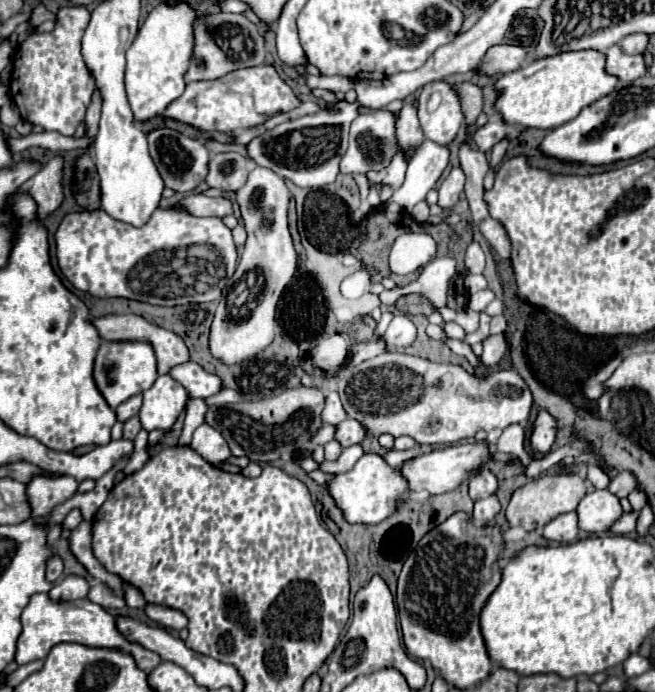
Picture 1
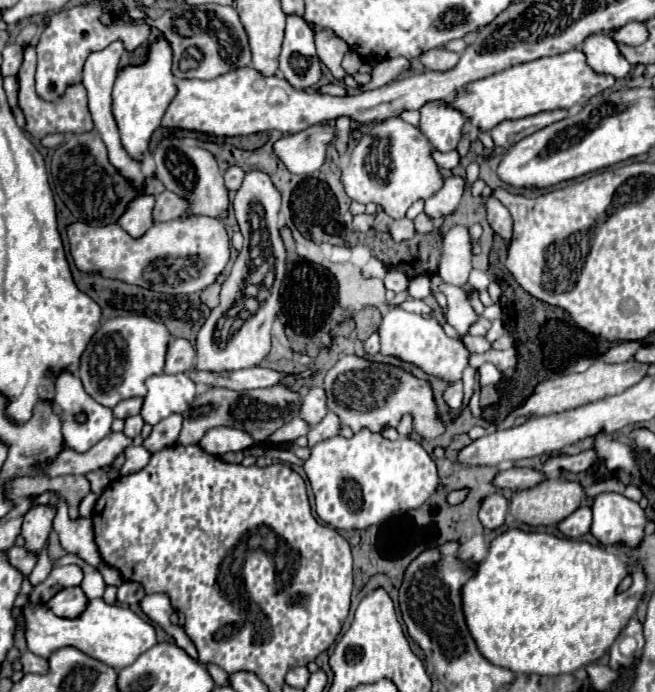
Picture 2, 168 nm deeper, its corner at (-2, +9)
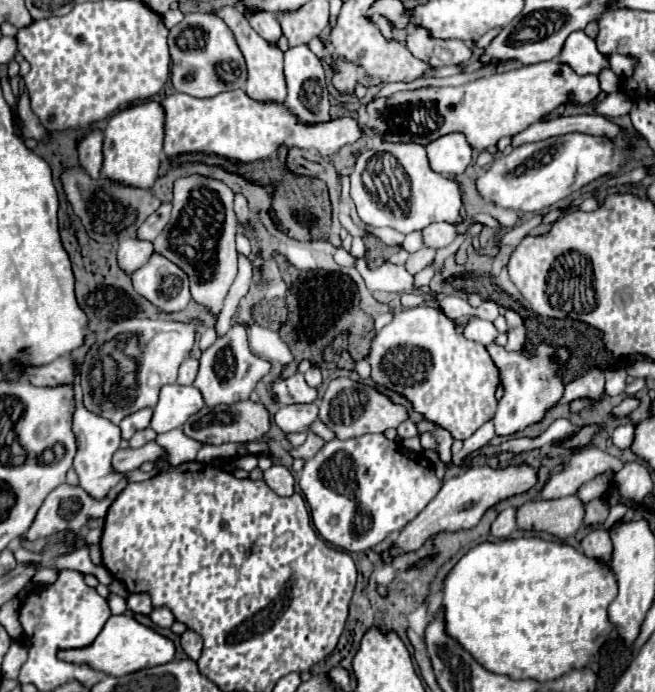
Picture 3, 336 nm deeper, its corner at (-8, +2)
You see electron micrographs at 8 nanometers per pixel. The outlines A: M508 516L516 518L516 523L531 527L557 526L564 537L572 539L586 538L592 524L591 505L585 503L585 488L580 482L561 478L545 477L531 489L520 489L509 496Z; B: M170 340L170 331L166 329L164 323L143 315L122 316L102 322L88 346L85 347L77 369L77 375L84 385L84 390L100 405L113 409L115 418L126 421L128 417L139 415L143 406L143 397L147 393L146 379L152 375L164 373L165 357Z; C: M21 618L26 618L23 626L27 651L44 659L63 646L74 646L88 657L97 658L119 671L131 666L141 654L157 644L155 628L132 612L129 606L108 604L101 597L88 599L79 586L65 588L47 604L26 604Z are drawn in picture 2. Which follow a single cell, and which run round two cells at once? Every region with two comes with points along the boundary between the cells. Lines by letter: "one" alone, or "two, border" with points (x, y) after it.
A: two, border (584, 503), (564, 517), (557, 525)
B: two, border (142, 397), (126, 397), (121, 399), (112, 408)
C: two, border (88, 599), (83, 610), (74, 617), (58, 616), (47, 604)

